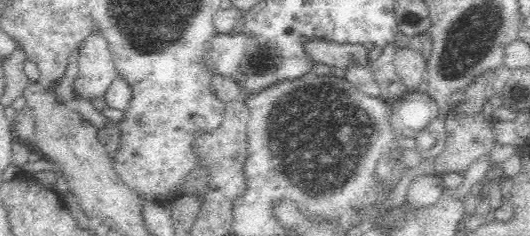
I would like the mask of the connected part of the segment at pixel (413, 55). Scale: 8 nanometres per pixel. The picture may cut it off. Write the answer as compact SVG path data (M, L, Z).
M408 46L400 48L394 54L394 70L396 70L398 78L408 86L410 92L416 90L420 86L420 82L424 80L426 68L428 68L428 62L424 60L424 56L416 50L410 50Z

